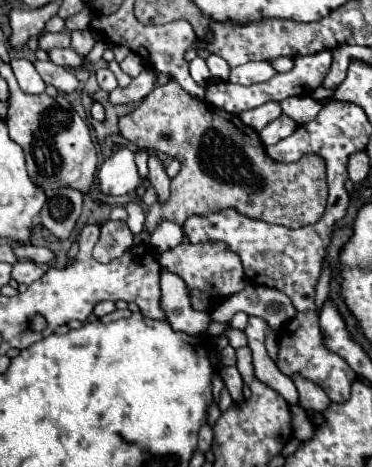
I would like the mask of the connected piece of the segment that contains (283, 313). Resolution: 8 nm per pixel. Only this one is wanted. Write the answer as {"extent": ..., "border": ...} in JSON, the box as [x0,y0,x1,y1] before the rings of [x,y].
{"extent":[208,284,296,330],"border":[[[248,284],[240,294],[232,294],[232,298],[224,298],[220,306],[208,310],[210,318],[216,322],[230,322],[236,312],[260,316],[272,330],[280,330],[296,316],[296,306],[292,306],[292,300],[280,290]]]}

